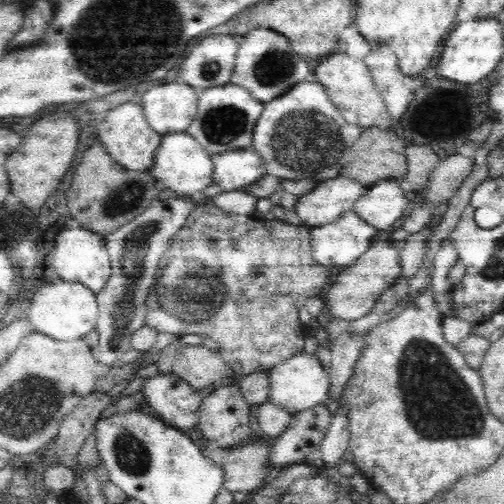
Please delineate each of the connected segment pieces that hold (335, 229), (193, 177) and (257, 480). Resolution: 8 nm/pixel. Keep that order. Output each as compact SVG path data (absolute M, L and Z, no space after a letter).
M344 212L340 219L329 224L319 227L310 228L311 250L314 261L320 267L348 267L354 264L364 252L368 252L368 248L372 248L374 238L380 236L381 233L372 225L366 223L358 214L354 212Z
M186 131L163 135L160 146L155 152L154 164L149 172L157 181L158 186L164 189L170 188L178 196L199 197L214 183L212 154L206 152L202 145Z
M206 441L203 446L199 445L199 449L223 470L222 487L232 493L241 491L250 495L278 472L269 466L269 446L266 443L253 441L226 449Z

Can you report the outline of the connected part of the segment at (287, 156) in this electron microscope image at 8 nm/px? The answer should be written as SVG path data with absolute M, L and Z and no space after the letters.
M300 81L292 88L289 88L283 95L278 95L275 99L264 102L262 114L257 120L253 130L253 141L251 147L253 147L253 149L262 157L262 160L266 165L267 172L272 176L281 178L282 180L312 180L318 184L336 177L349 176L349 169L347 166L351 163L352 158L354 158L352 150L356 150L356 146L358 146L359 150L359 144L356 144L356 140L358 140L358 142L360 141L364 130L364 127L351 125L345 118L342 118L342 115L338 112L337 106L330 100L330 97L326 92L326 88L324 88L320 83Z

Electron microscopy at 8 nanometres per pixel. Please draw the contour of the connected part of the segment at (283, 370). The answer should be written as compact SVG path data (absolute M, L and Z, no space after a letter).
M302 351L268 370L268 382L270 387L268 400L296 414L298 411L312 410L316 404L324 403L329 394L331 378L320 360Z

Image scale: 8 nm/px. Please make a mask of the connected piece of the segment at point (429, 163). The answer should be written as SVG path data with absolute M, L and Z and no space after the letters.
M408 144L405 148L408 168L400 178L401 188L405 194L412 196L430 181L432 171L440 163L438 155L428 146Z

